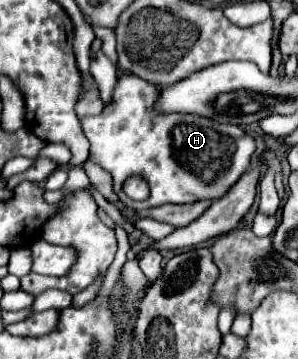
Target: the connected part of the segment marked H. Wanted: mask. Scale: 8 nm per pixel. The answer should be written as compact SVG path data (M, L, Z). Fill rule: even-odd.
M132 73L120 75L116 81L116 87L114 87L114 93L112 93L112 103L104 105L102 113L80 119L82 131L90 141L88 161L104 167L112 175L114 193L126 207L130 207L134 211L152 209L152 207L158 207L164 203L194 203L200 199L220 199L240 179L240 175L246 173L248 159L254 153L254 139L250 135L246 135L238 125L216 123L214 119L200 117L200 115L158 113L154 105L158 101L160 91L162 91L160 85L148 83L146 79L140 79ZM130 175L140 175L148 181L150 197L146 201L132 201L130 197L124 195L122 183Z

